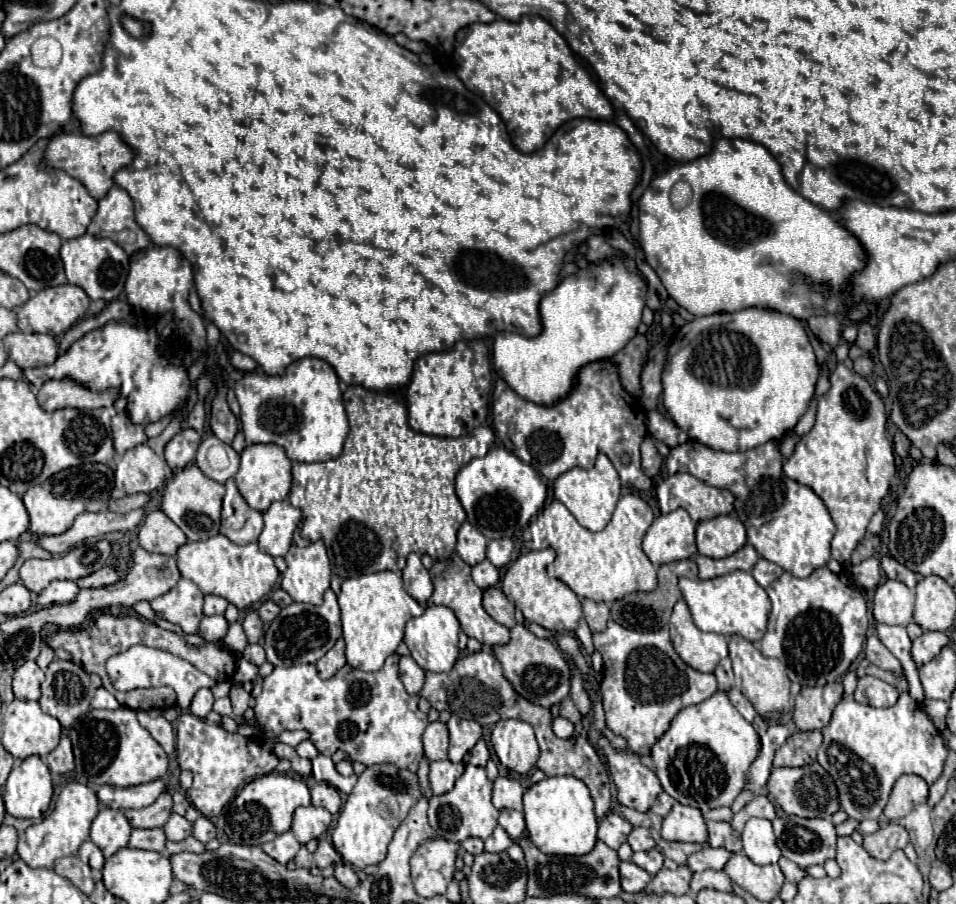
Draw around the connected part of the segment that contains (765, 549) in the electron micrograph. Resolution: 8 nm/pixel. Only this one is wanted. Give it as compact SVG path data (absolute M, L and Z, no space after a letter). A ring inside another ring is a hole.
M688 440L686 444L672 448L670 454L666 456L668 474L688 472L708 486L730 490L736 498L736 514L738 514L740 522L746 526L748 544L752 544L762 558L778 564L780 568L784 568L786 572L794 574L798 578L806 578L830 560L830 540L836 534L836 526L834 526L824 502L808 486L798 484L784 476L782 462L784 460L778 450L778 442L766 442L766 444L750 448L746 452L720 452L720 450L712 450L704 444L700 444L696 440Z

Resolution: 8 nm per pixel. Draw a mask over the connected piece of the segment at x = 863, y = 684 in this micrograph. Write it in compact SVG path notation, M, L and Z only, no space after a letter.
M864 676L858 680L858 686L856 686L856 692L854 692L854 700L860 702L860 704L866 704L866 706L874 706L874 708L888 708L888 706L894 706L896 700L898 700L898 690L876 678L876 676Z

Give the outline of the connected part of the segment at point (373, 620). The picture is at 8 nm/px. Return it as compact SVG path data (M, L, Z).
M376 572L360 578L346 578L338 594L342 610L342 630L346 640L346 660L352 668L374 672L384 666L384 660L396 652L404 638L404 626L410 618L420 616L424 608L404 590L402 574Z

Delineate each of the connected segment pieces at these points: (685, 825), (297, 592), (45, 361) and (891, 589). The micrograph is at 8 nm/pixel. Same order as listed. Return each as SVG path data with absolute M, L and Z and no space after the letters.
M676 802L672 810L664 816L660 834L664 840L676 842L704 844L708 840L708 828L702 818L702 812L692 806L684 806L680 802Z
M312 542L306 548L298 548L296 544L292 544L284 560L288 564L288 570L282 574L282 580L280 580L282 590L288 592L294 602L320 604L324 592L330 588L330 574L332 574L324 542Z
M14 332L4 338L4 348L20 368L50 366L58 358L58 344L50 334Z
M886 580L876 588L872 610L876 622L908 626L912 622L912 610L914 592L906 584L898 580Z

